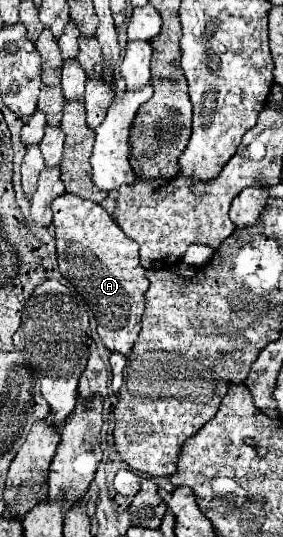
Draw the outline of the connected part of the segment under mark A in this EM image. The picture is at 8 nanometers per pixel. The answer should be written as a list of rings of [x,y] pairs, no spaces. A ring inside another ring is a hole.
[[[62,194],[52,202],[52,212],[60,274],[76,286],[92,308],[104,346],[110,352],[130,354],[140,332],[144,292],[148,290],[148,278],[138,262],[136,242],[122,232],[100,204],[80,196]]]

